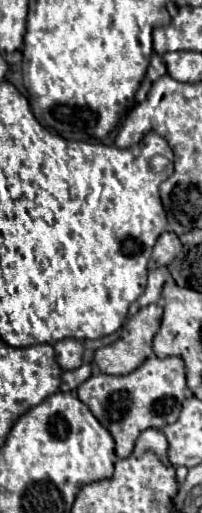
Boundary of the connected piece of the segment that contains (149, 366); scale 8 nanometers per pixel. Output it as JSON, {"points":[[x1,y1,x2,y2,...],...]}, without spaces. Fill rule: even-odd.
{"points":[[179,356,147,358,135,372,127,376,93,374,79,386,79,400,99,418,115,440,115,452,119,458,127,458,133,452,137,436,147,428,161,430,179,418,181,404,185,400,185,366]]}

